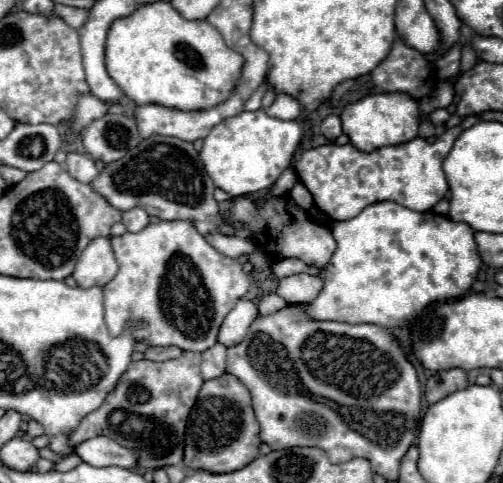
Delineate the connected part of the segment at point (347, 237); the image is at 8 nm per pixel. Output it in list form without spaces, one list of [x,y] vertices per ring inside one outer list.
[[[394,201],[368,205],[352,219],[334,221],[330,231],[336,239],[336,251],[330,263],[322,269],[324,287],[320,295],[306,307],[306,313],[320,321],[344,321],[352,325],[374,323],[382,327],[406,325],[414,321],[430,303],[468,295],[482,263],[474,241],[474,231],[466,223],[456,223],[432,211],[410,211]]]

